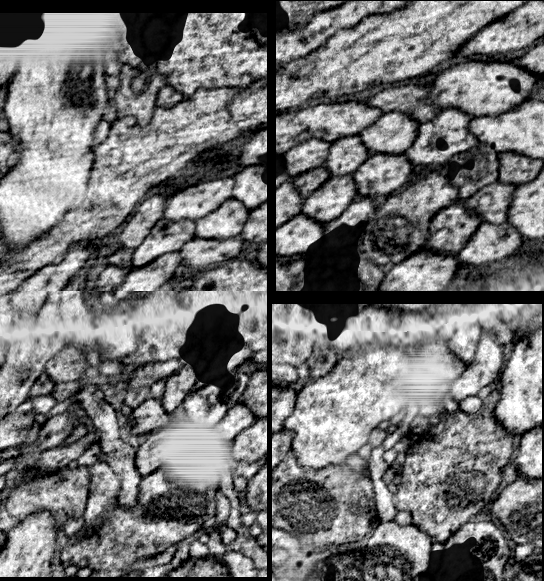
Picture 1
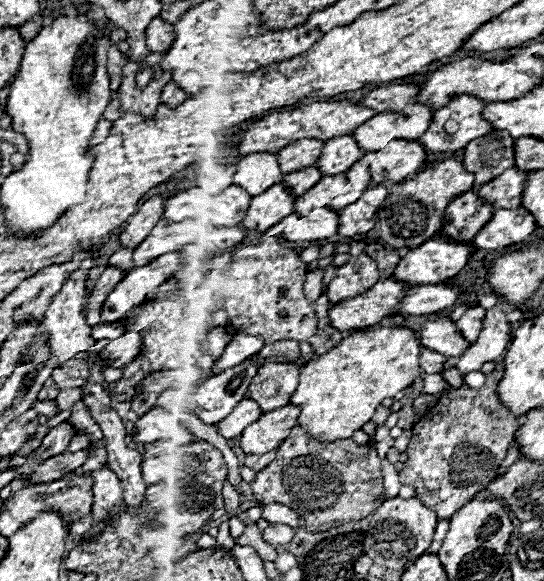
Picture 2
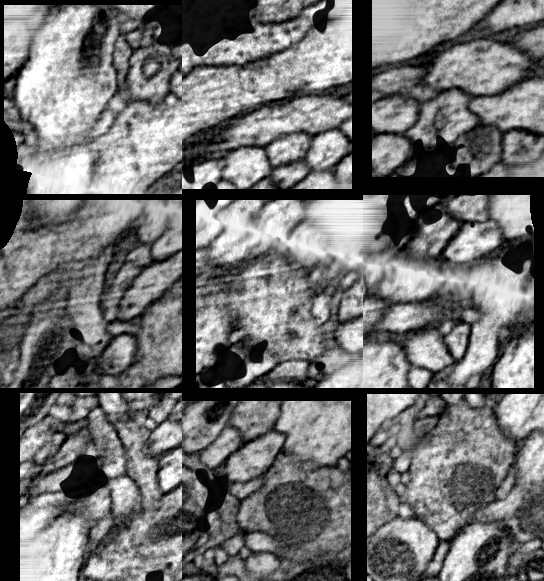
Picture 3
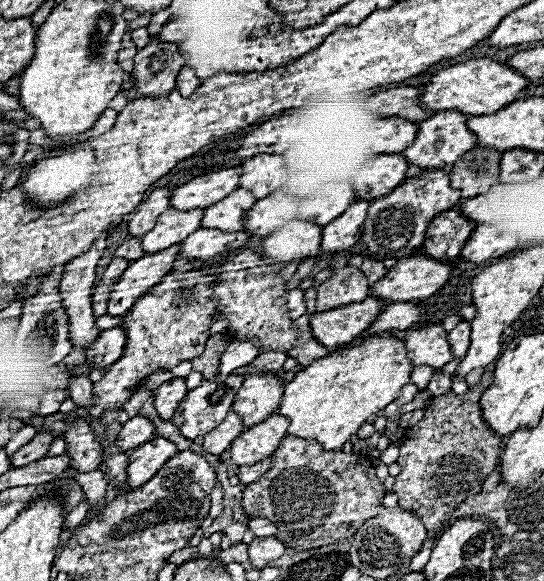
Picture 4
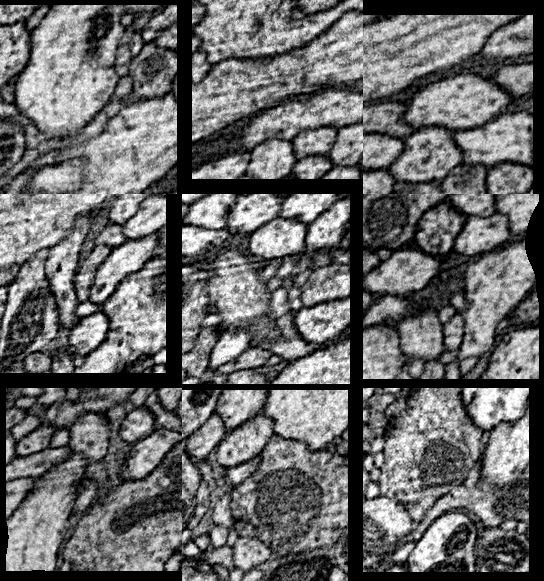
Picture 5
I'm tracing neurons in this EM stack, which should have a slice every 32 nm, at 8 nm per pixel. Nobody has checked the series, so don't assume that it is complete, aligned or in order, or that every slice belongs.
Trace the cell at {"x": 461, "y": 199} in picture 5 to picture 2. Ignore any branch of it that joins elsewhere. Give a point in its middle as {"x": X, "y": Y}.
{"x": 506, "y": 192}

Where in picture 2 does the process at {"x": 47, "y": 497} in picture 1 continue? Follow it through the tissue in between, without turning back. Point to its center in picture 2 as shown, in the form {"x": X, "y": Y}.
{"x": 73, "y": 498}

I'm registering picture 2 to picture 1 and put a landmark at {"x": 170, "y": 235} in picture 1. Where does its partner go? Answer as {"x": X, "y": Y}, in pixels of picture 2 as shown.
{"x": 173, "y": 234}

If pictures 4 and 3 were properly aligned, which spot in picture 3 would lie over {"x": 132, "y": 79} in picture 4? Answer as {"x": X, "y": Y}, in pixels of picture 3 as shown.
{"x": 127, "y": 81}

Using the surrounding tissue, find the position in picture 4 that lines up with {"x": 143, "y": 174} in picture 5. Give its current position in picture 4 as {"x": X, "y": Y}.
{"x": 148, "y": 170}

